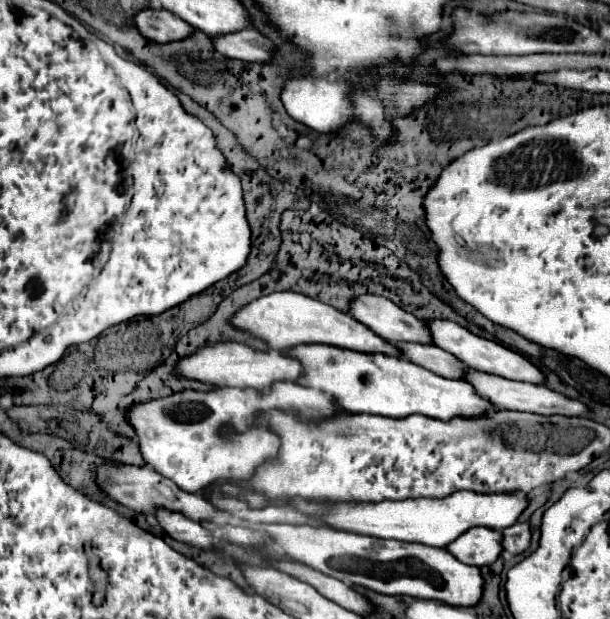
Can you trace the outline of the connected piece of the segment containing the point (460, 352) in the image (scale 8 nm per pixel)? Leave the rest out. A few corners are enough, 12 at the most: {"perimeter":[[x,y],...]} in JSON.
{"perimeter":[[427,319],[433,345],[469,369],[543,383],[523,355],[459,323]]}

